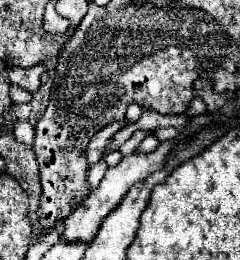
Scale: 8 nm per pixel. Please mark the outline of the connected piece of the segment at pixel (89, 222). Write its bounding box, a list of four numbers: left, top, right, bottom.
[61,141,175,243]

